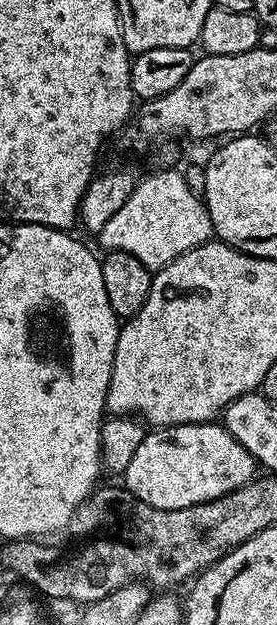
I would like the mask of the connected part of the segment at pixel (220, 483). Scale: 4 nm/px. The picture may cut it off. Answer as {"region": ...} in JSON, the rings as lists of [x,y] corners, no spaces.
{"region":[[[217,421],[197,422],[163,426],[146,433],[128,464],[124,486],[144,504],[152,504],[152,508],[175,510],[216,500],[248,484],[255,474],[253,456],[226,431],[225,426]]]}

